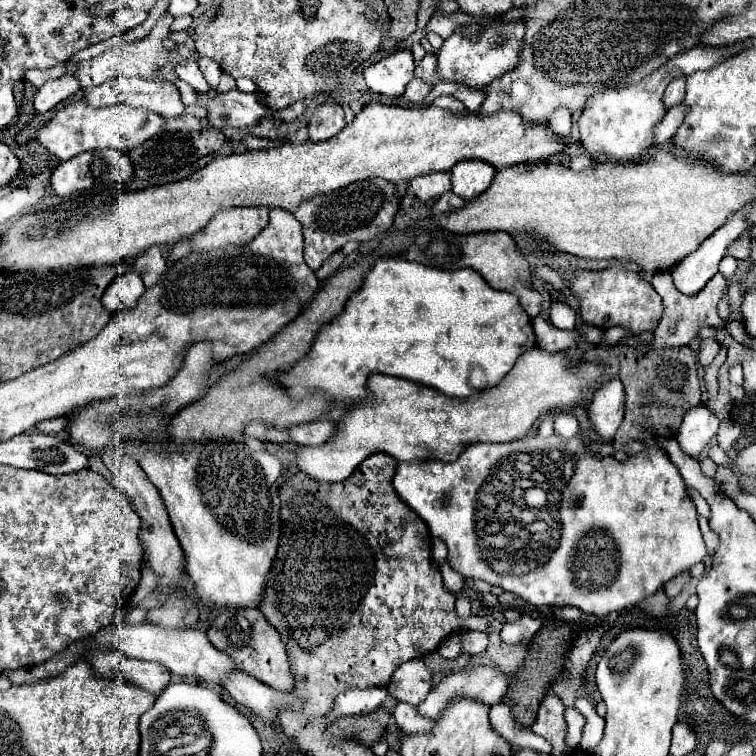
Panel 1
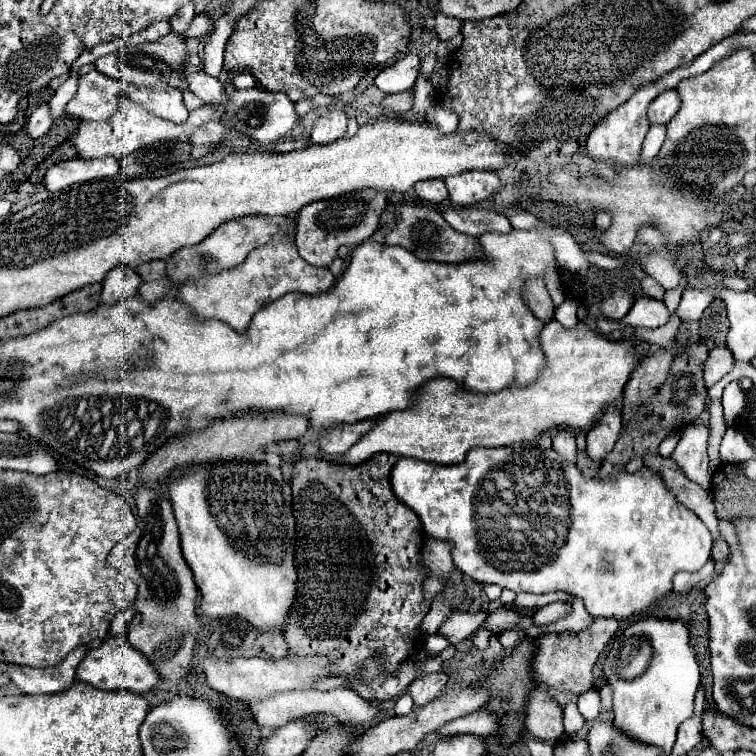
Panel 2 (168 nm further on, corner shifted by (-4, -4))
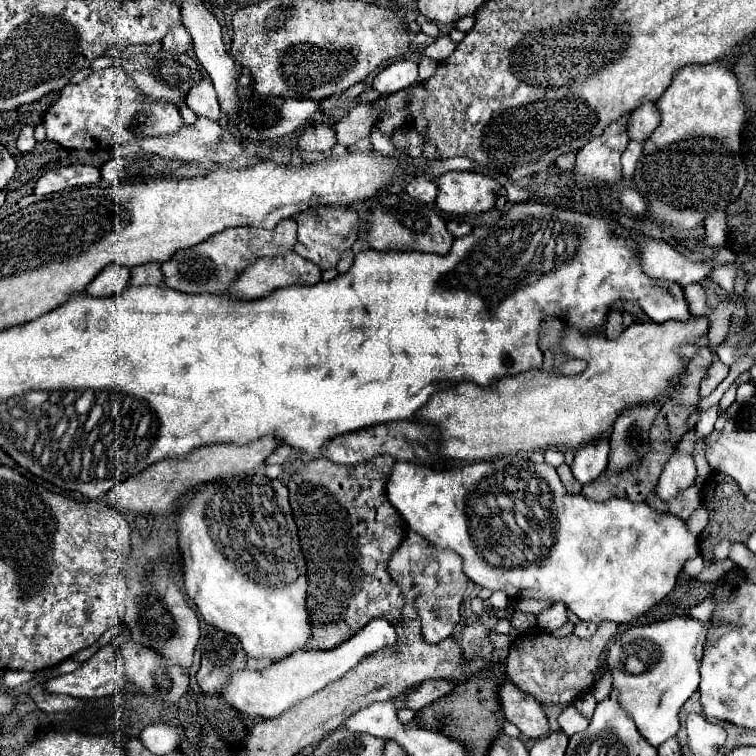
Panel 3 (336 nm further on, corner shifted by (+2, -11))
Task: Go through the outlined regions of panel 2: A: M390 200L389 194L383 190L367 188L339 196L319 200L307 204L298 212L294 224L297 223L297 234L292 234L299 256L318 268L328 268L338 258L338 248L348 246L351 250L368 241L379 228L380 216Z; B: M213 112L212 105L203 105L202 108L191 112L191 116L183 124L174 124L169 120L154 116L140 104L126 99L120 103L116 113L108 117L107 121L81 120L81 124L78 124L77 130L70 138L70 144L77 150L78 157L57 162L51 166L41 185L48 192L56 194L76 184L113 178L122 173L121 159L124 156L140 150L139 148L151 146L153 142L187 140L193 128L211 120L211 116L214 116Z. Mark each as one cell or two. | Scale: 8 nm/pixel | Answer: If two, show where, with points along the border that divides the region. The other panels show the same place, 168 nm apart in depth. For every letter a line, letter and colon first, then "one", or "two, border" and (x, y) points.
A: one
B: two, border (78, 157), (90, 158), (109, 155), (120, 159)

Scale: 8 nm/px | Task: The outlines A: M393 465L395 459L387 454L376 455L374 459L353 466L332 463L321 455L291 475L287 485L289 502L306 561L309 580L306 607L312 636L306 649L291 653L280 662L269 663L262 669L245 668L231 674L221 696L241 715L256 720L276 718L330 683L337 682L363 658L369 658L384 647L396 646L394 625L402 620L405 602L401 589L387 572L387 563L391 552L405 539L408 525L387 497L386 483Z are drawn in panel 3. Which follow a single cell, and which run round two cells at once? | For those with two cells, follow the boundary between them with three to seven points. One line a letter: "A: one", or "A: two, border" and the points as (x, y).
A: two, border (394, 624), (386, 618), (376, 616), (345, 640), (331, 648), (306, 648)

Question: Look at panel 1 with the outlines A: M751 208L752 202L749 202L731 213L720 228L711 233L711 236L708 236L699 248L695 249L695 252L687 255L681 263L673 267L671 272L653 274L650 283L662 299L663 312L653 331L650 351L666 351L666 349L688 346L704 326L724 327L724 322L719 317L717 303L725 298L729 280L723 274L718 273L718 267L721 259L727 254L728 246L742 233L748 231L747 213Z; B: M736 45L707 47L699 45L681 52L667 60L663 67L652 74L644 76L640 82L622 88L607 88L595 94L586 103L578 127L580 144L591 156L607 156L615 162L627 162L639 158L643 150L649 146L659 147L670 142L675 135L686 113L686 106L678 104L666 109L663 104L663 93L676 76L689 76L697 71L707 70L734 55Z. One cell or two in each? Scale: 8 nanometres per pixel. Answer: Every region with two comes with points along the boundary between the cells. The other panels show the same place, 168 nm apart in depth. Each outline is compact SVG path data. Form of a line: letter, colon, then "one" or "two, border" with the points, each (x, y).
A: two, border (671, 272), (672, 284), (687, 295), (696, 293), (717, 273)
B: two, border (667, 109), (655, 125), (651, 140), (652, 144)

